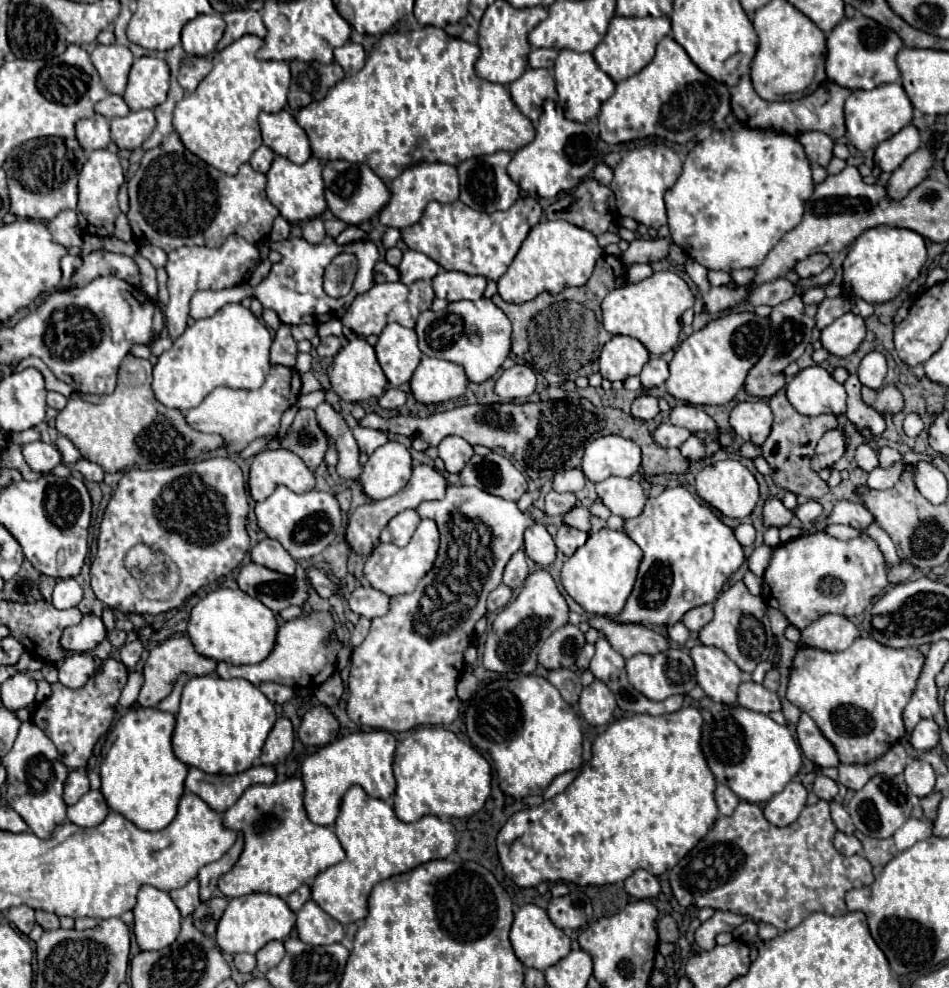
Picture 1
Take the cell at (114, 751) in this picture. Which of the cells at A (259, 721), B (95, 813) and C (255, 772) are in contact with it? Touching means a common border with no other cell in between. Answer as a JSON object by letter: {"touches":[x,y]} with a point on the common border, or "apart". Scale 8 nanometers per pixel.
{"A":{"touches":[172,747]},"B":{"touches":[105,800]},"C":{"touches":[185,778]}}

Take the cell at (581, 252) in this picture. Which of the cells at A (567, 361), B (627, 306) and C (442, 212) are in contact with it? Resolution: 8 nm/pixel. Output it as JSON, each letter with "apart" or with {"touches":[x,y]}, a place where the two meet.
{"A":{"touches":[549,292]},"B":"apart","C":{"touches":[519,248]}}

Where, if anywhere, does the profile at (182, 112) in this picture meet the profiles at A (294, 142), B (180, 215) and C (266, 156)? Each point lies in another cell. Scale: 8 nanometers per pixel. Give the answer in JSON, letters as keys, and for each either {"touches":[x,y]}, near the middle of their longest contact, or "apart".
{"A":{"touches":[259,124]},"B":{"touches":[204,160]},"C":{"touches":[253,152]}}

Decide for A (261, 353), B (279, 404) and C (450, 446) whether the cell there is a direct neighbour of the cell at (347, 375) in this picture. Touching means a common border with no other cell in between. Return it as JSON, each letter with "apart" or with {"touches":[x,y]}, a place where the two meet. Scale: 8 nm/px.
{"A":"apart","B":"apart","C":"apart"}

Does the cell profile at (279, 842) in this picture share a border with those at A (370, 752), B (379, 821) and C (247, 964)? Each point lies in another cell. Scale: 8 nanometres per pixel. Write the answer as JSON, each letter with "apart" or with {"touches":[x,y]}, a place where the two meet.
{"A":{"touches":[306,811]},"B":{"touches":[337,862]},"C":"apart"}

